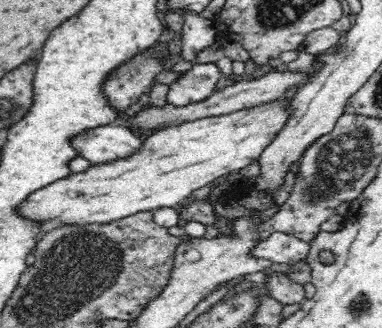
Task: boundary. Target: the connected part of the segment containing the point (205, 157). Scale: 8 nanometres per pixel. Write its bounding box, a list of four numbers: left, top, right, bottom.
[18,97,291,226]

